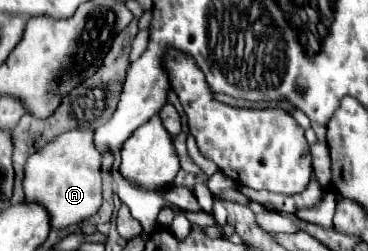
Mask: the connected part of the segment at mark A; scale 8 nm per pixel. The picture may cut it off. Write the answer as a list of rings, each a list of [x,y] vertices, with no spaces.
[[[70,130],[34,152],[26,162],[24,194],[26,202],[42,204],[52,220],[52,228],[80,224],[94,216],[102,204],[102,154],[94,146],[94,132]]]

